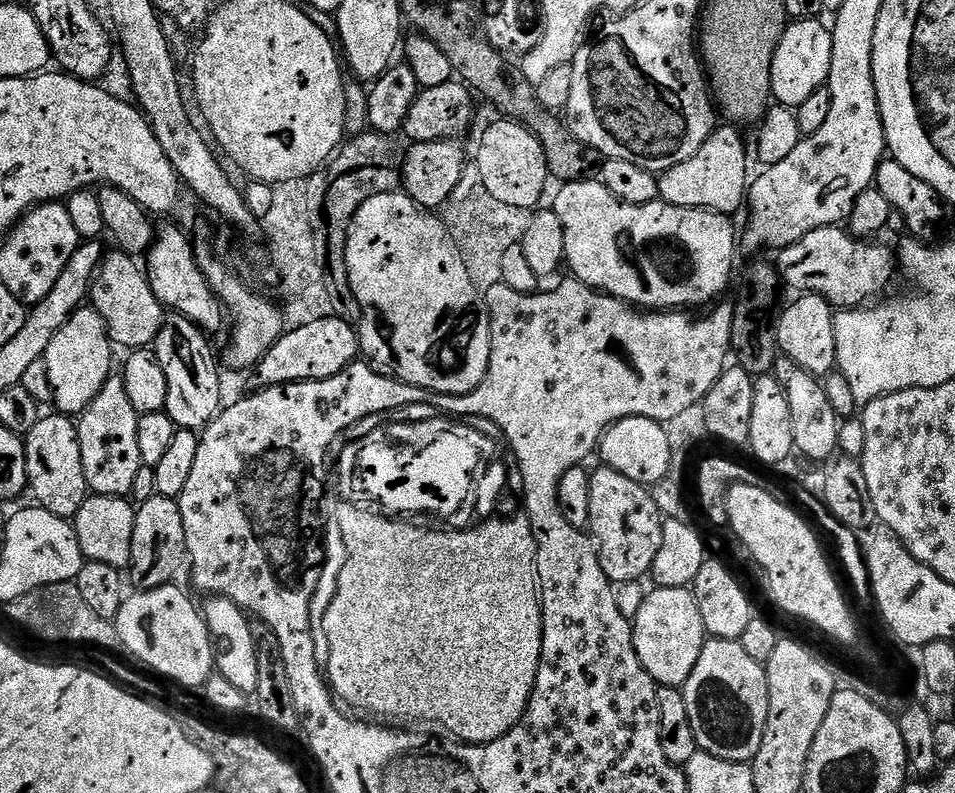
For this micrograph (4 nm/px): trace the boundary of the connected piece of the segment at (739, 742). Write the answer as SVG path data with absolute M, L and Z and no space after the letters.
M705 639L702 654L682 691L699 751L735 764L748 764L756 757L768 717L768 673L765 665L754 662L742 650L739 640Z

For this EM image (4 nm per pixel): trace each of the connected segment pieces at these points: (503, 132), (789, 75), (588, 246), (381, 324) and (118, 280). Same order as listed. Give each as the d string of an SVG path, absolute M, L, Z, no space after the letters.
M496 118L496 121L480 136L480 145L476 148L476 169L478 184L485 192L489 192L498 202L506 202L506 206L518 206L536 210L541 207L540 199L548 188L550 173L546 166L546 154L542 150L542 142L529 128L525 128L518 120Z
M823 19L814 20L792 20L788 29L782 34L782 42L778 42L778 50L774 54L774 62L772 63L772 100L777 104L784 104L788 108L795 110L798 106L802 106L802 102L806 102L806 98L810 98L810 94L814 94L814 90L825 87L830 74L830 62L832 61L832 33L827 23L823 24Z
M622 158L605 159L598 169L599 176L604 184L599 184L596 178L561 183L560 189L556 192L556 201L550 204L551 211L558 214L558 218L562 222L562 230L566 234L564 258L567 267L572 267L571 275L591 288L595 288L597 292L614 296L618 300L639 306L644 310L696 310L692 308L698 307L699 304L710 303L709 305L711 305L713 302L719 301L723 297L720 295L727 290L728 283L732 280L732 259L736 256L736 248L738 252L738 228L736 232L735 226L728 221L731 219L722 212L711 212L705 208L683 208L664 203L658 198L660 181L657 173L647 172L642 166L634 166L634 162L622 162Z
M397 190L390 193L378 194L363 202L354 214L348 230L348 241L346 242L346 266L348 267L348 282L352 294L361 308L361 320L358 323L360 334L360 351L366 357L376 360L380 356L380 332L388 336L388 356L384 364L389 368L387 371L394 374L395 379L405 383L413 384L416 388L424 388L428 392L436 392L439 396L461 396L470 394L486 378L486 370L490 366L490 350L492 349L492 319L488 316L481 293L475 282L470 278L466 266L462 262L462 254L454 242L454 238L448 233L448 225L435 211L422 208L415 204L412 197L403 191Z
M112 250L104 257L96 277L92 279L91 307L104 319L108 339L124 350L135 350L155 345L166 319L166 309L158 302L150 286L145 269L125 252Z

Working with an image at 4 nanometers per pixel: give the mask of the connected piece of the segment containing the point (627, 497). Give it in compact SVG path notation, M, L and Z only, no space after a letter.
M597 467L597 472L590 475L590 518L588 528L590 535L600 553L602 570L613 585L632 584L635 580L647 577L654 566L654 558L658 558L658 550L662 550L662 530L665 517L661 515L651 491L645 485L626 478L626 474L618 474L613 468Z

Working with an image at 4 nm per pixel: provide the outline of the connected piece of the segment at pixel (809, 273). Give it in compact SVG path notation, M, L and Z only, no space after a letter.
M840 226L819 228L806 234L806 238L802 238L796 244L791 244L789 248L779 249L778 271L780 279L787 287L789 284L793 288L793 293L821 296L826 298L836 310L847 310L867 305L869 302L875 301L879 297L876 295L892 280L893 249L891 252L890 249L883 248L882 245L876 243L880 242L865 242Z

